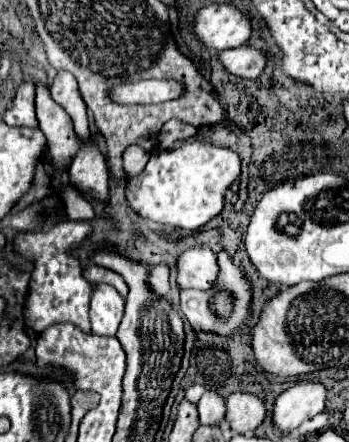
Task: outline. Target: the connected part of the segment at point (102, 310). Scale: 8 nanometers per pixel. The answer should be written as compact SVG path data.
M99 283L91 299L91 329L95 335L115 335L123 319L125 298L111 285Z

